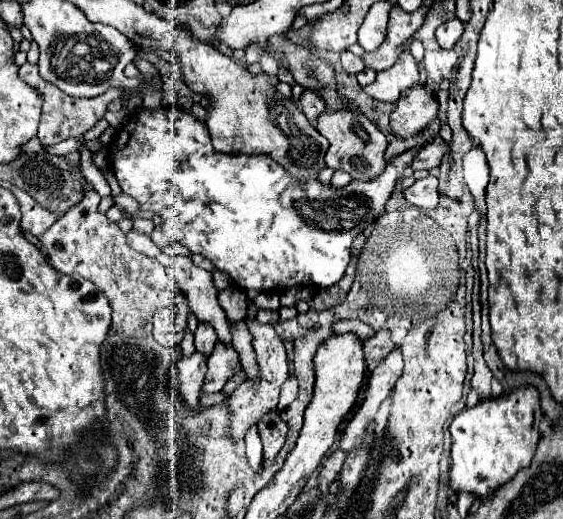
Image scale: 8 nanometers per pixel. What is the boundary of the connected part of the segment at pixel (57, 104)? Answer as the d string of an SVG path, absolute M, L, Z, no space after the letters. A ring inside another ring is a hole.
M24 64L20 66L20 78L26 80L30 86L34 86L42 96L44 96L44 106L42 106L42 120L40 120L40 126L38 126L38 138L44 146L54 146L62 140L68 140L68 138L82 138L90 128L94 128L94 124L104 118L106 114L106 106L112 102L112 100L122 100L124 98L124 90L122 88L116 88L116 90L108 90L100 96L94 98L72 98L68 94L64 94L62 90L58 90L56 86L44 82L40 76L38 76L38 66L32 66L32 64Z

